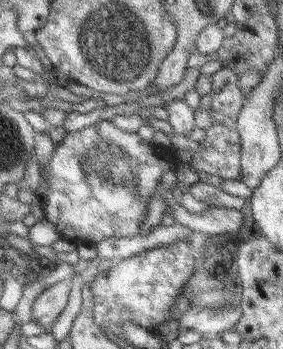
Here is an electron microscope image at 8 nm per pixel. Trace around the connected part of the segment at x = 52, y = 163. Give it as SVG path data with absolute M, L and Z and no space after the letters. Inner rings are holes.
M100 120L80 131L69 131L55 145L47 165L40 170L41 181L47 184L45 193L38 196L43 220L52 224L60 237L75 244L94 245L111 236L135 236L145 217L147 199L156 194L158 178L167 170L171 167L153 143L145 142L136 133L119 129L109 121Z

